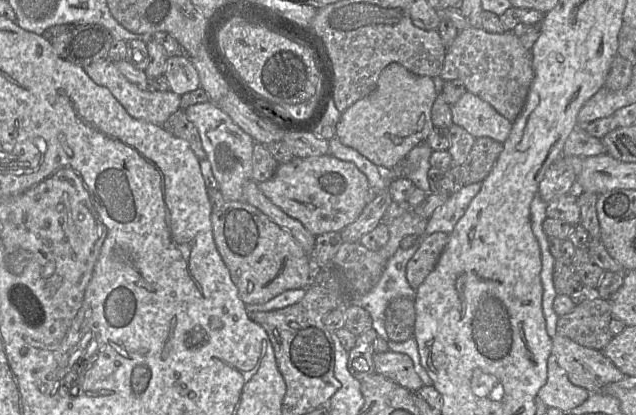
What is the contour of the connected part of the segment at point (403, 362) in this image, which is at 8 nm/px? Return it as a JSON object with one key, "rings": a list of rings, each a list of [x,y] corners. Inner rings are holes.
{"rings":[[[387,351],[374,353],[374,370],[411,392],[424,386],[422,380],[415,372],[411,358],[403,353]]]}

